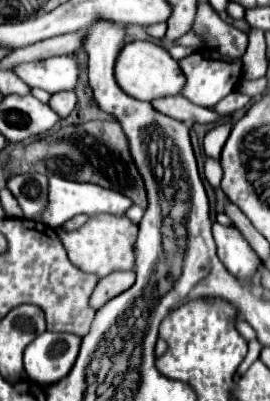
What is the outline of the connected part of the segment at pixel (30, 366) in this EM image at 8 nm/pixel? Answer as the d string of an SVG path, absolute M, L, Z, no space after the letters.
M41 333L23 353L25 371L35 383L57 383L77 359L81 339L71 333Z

